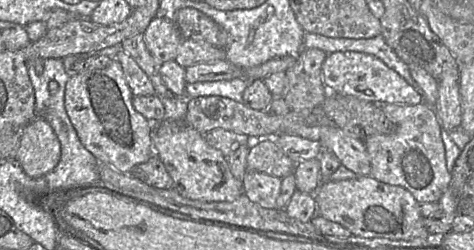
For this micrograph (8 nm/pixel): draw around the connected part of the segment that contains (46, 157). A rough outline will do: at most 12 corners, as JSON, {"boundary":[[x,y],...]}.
{"boundary":[[35,117],[16,159],[40,178],[53,170],[61,145],[50,124]]}

